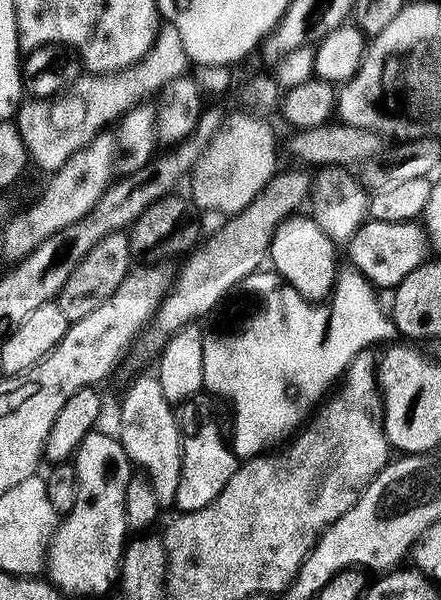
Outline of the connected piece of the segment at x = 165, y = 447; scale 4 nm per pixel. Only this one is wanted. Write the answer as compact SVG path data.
M138 374L127 384L129 387L120 403L116 436L130 461L143 468L141 470L152 483L158 501L168 507L173 504L176 487L179 486L182 466L181 430L172 413L173 406L162 393L157 376L148 374Z

